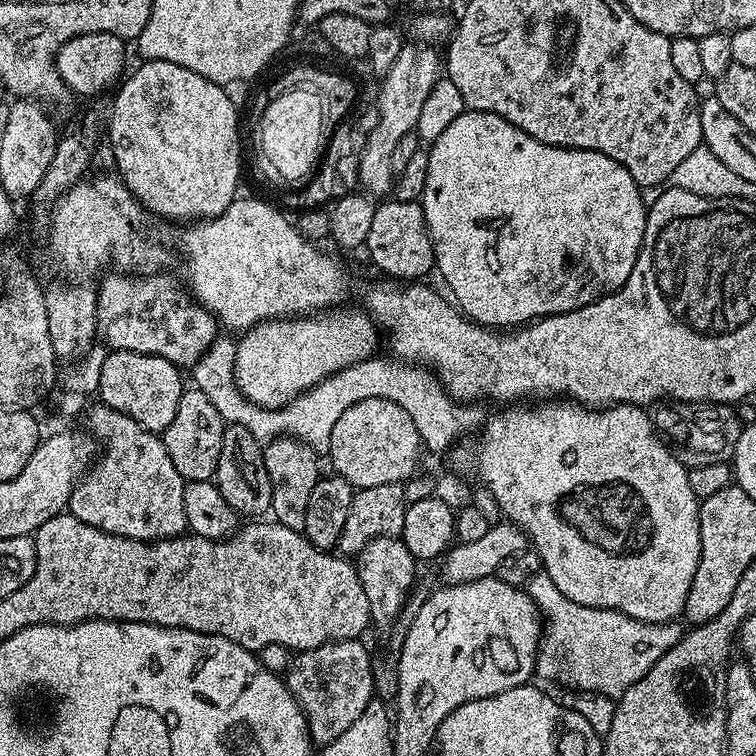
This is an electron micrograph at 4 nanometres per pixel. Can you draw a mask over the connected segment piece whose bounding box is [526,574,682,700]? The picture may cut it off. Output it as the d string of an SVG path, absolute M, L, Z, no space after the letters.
M543 574L535 576L526 585L526 591L544 619L535 673L538 678L555 681L572 690L619 699L682 635L677 621L642 622L609 608L591 608L570 602L570 598Z

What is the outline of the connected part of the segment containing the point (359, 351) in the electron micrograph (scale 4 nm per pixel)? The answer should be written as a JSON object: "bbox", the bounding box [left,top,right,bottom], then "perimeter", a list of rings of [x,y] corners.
{"bbox":[234,306,382,408],"perimeter":[[[337,306],[331,310],[282,320],[263,320],[261,324],[248,329],[236,340],[234,358],[236,391],[263,408],[281,408],[306,389],[312,388],[318,381],[333,376],[352,364],[373,359],[377,355],[376,343],[379,340],[381,343],[382,340],[378,325],[367,311],[359,307],[358,309],[348,307]]]}

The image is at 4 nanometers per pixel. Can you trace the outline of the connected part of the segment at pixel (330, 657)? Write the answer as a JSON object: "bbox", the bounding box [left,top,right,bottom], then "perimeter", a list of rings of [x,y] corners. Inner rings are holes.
{"bbox":[286,639,375,746],"perimeter":[[[363,639],[332,640],[305,652],[296,652],[286,673],[292,697],[300,703],[308,723],[308,737],[313,745],[323,746],[339,738],[356,719],[375,693],[374,660],[368,657]]]}

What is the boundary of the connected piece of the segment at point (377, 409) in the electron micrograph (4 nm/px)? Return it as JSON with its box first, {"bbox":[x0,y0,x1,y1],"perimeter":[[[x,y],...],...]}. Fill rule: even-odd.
{"bbox":[326,398,422,489],"perimeter":[[[365,398],[363,402],[354,402],[354,406],[338,418],[330,434],[326,456],[332,459],[331,471],[351,484],[353,489],[358,489],[411,481],[417,471],[420,452],[422,445],[414,418],[410,418],[398,402],[390,402],[386,398]]]}

